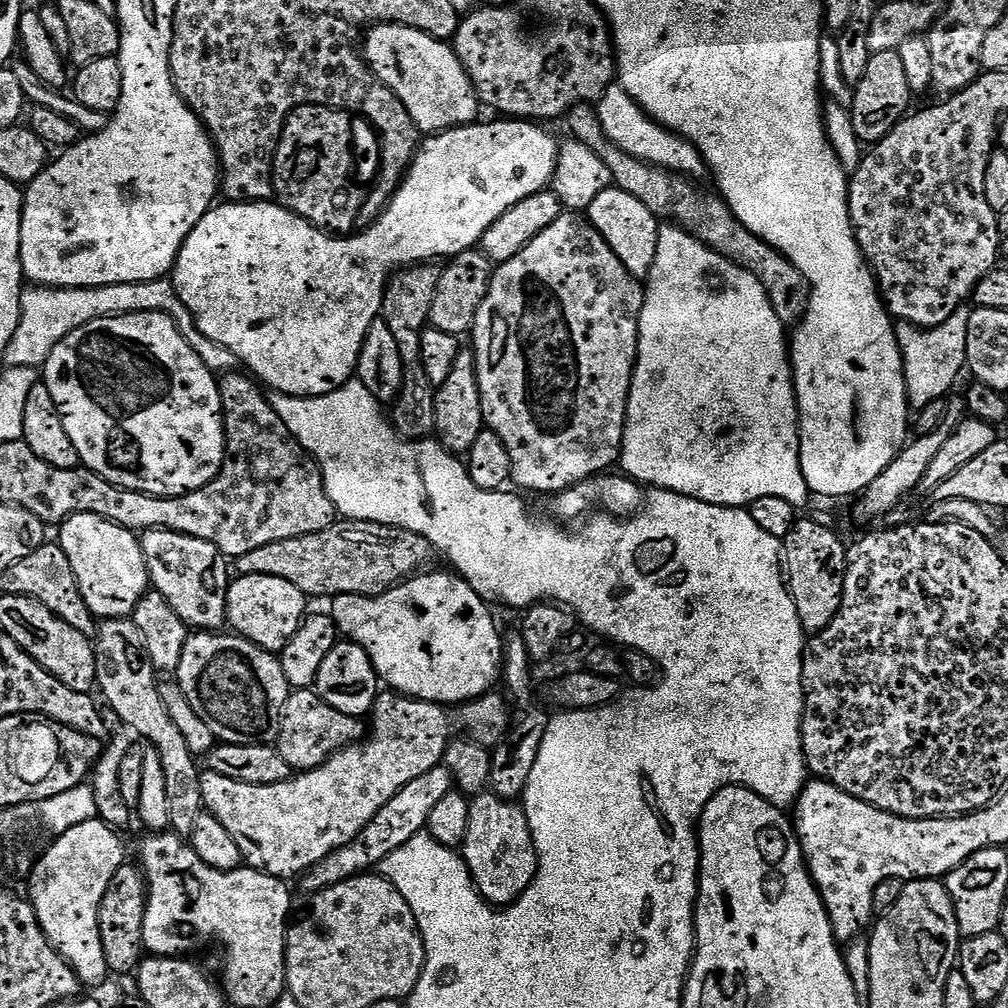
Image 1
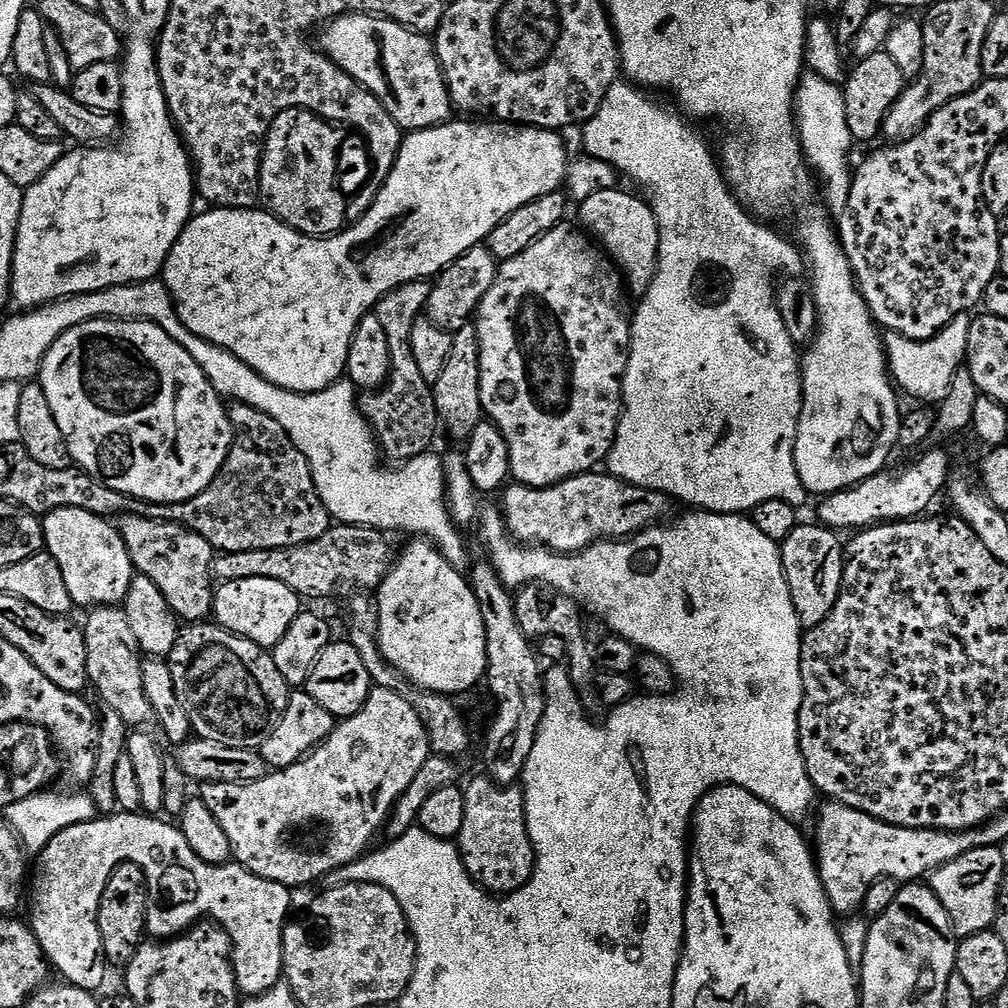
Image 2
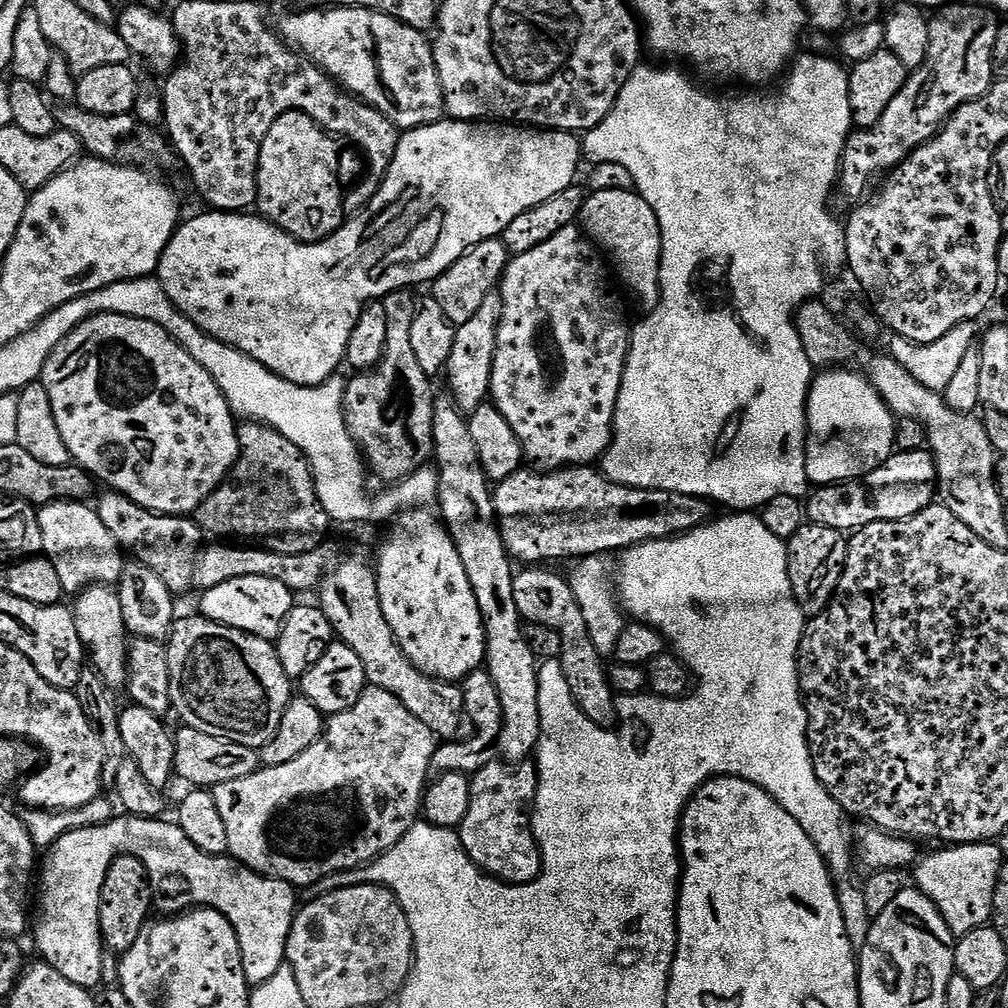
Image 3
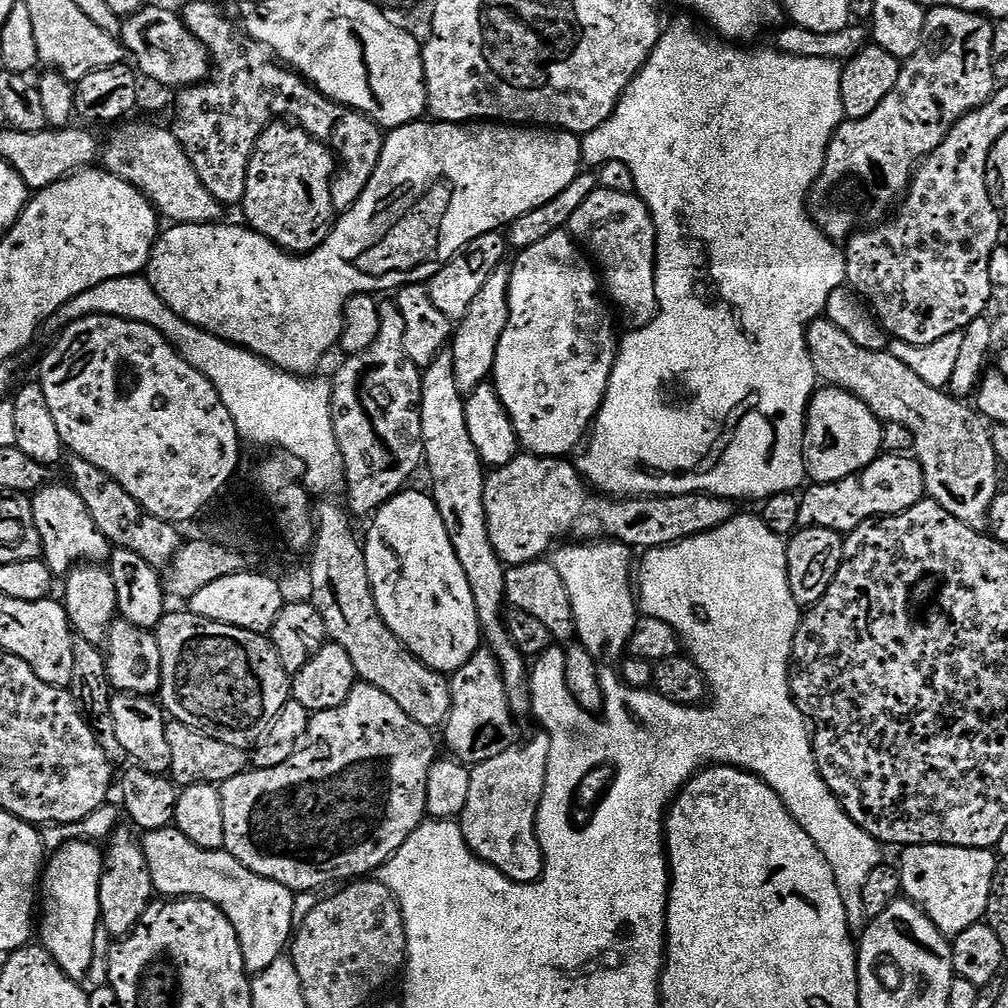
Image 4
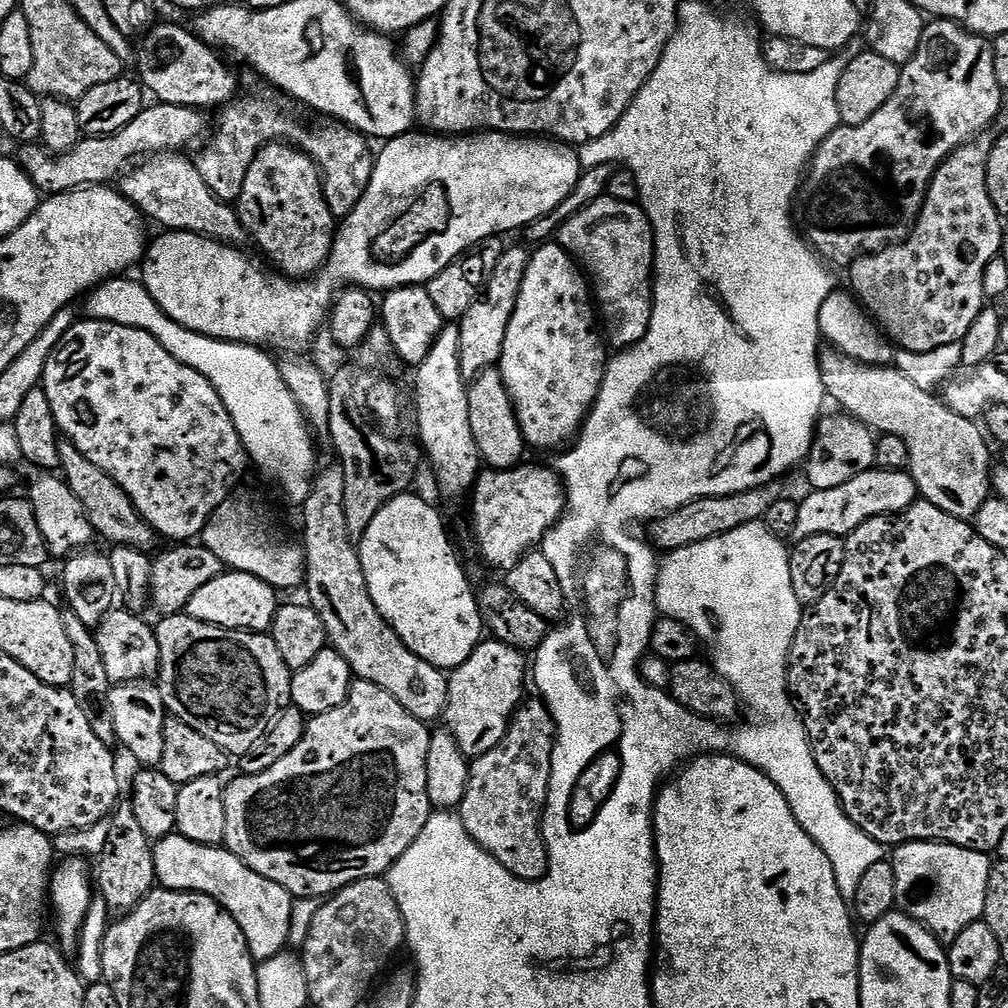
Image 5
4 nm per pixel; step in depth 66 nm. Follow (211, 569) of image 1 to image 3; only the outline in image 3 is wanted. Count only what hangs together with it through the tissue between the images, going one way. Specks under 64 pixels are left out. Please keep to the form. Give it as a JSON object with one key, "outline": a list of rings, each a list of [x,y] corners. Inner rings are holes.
{"outline":[[[104,490],[100,501],[95,501],[94,507],[102,526],[110,530],[117,545],[121,549],[129,548],[136,555],[133,557],[150,570],[154,570],[154,574],[158,574],[158,578],[166,582],[172,593],[180,594],[193,587],[192,574],[196,566],[196,557],[202,551],[202,533],[195,519],[147,512],[121,492],[111,490]]]}

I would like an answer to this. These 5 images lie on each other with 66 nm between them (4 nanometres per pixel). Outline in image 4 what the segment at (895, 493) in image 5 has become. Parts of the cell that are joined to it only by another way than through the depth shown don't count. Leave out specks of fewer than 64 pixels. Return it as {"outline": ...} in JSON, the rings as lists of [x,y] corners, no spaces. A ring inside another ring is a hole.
{"outline":[[[908,454],[881,455],[880,459],[859,475],[840,480],[836,484],[816,484],[810,488],[800,496],[800,528],[829,528],[841,534],[851,534],[860,525],[877,518],[898,516],[926,496],[920,463]]]}

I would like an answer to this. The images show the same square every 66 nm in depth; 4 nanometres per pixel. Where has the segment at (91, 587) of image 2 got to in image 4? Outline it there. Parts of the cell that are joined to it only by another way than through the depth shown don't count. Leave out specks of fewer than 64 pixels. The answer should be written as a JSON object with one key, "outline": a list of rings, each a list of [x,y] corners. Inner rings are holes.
{"outline":[[[46,486],[31,497],[34,526],[40,535],[42,559],[52,571],[53,577],[64,578],[77,566],[104,566],[109,563],[113,545],[94,526],[90,510],[76,489],[71,486],[52,488]]]}

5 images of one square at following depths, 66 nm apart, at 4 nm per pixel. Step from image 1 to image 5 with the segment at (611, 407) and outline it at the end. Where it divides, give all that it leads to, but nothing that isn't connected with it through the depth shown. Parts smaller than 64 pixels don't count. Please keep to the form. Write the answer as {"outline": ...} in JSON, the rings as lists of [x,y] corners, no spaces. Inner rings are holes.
{"outline":[[[544,242],[537,248],[540,249],[528,257],[526,274],[522,278],[510,326],[506,330],[506,342],[502,346],[498,367],[512,399],[512,407],[516,410],[516,420],[520,424],[525,445],[556,448],[559,444],[567,445],[579,433],[581,424],[591,412],[609,363],[609,349],[598,327],[598,308],[594,303],[590,281],[579,263],[558,242]]]}

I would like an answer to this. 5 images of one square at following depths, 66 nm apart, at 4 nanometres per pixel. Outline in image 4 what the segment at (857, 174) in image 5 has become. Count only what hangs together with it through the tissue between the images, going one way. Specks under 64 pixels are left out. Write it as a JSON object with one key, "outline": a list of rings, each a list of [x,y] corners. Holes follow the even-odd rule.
{"outline":[[[934,8],[925,15],[922,42],[901,67],[894,90],[886,94],[874,114],[845,122],[832,135],[824,169],[808,193],[807,203],[809,216],[825,236],[844,242],[855,236],[858,230],[871,230],[889,219],[893,209],[903,201],[916,169],[925,158],[962,117],[981,108],[996,91],[998,82],[992,73],[993,42],[993,21],[979,13],[963,12],[957,8]]]}

